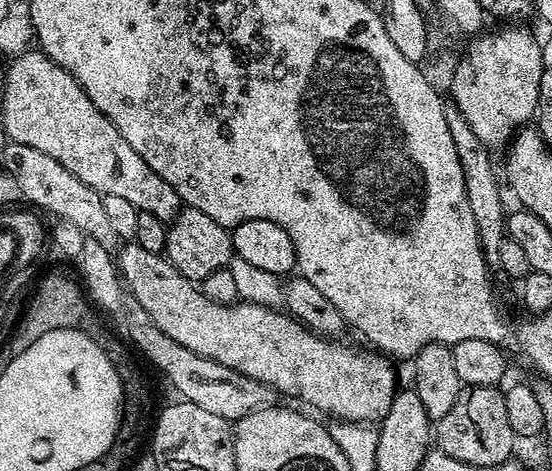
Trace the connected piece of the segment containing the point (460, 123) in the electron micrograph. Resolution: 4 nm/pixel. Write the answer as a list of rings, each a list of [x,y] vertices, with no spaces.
[[[455,106],[445,107],[444,115],[446,116],[446,124],[450,131],[451,139],[454,141],[454,148],[458,155],[458,162],[462,167],[463,184],[466,185],[466,194],[470,203],[470,212],[473,213],[474,222],[478,227],[479,244],[483,250],[483,256],[491,271],[499,271],[501,266],[501,242],[506,237],[506,209],[504,210],[502,194],[500,192],[498,180],[494,174],[492,160],[488,156],[488,154],[490,154],[489,149],[478,140],[477,136],[474,135],[474,130],[470,128],[470,124],[466,123],[466,118],[462,116],[459,109]]]

